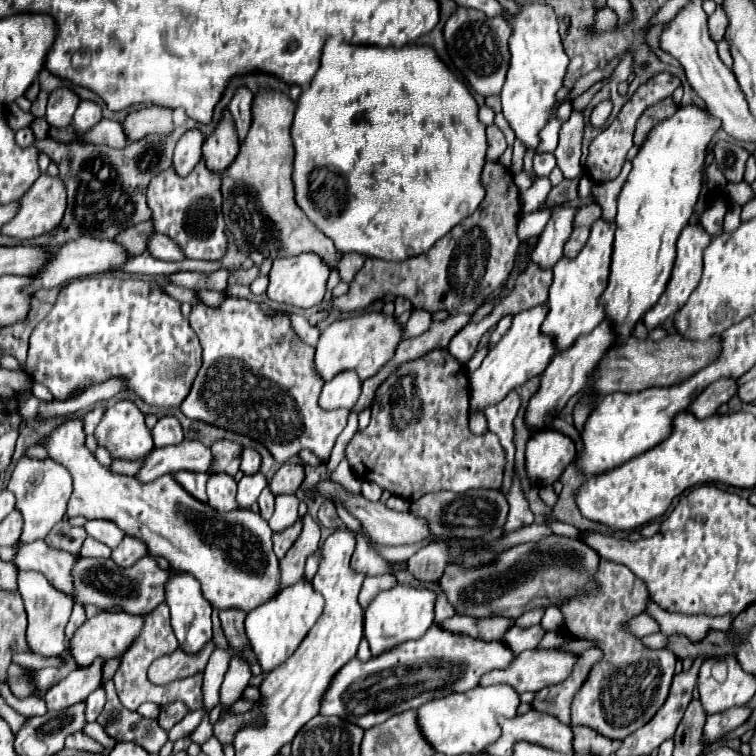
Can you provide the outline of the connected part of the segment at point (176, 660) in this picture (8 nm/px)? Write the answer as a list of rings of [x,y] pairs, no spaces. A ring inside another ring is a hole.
[[[210,640],[198,654],[186,654],[184,650],[174,650],[174,654],[168,654],[166,658],[158,658],[152,662],[148,676],[154,684],[168,684],[178,678],[186,678],[190,674],[196,674],[204,670],[210,654],[214,652],[216,644]]]

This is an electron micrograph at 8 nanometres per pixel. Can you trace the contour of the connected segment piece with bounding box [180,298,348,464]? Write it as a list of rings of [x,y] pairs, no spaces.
[[[234,298],[216,308],[206,304],[194,306],[190,314],[190,326],[198,334],[204,348],[204,362],[190,394],[180,404],[180,410],[188,418],[204,420],[208,424],[216,424],[220,428],[260,440],[278,462],[286,462],[300,450],[308,448],[320,458],[322,464],[326,464],[336,438],[346,426],[348,410],[320,410],[318,396],[324,382],[314,370],[314,348],[296,336],[288,316],[264,316],[256,302]]]

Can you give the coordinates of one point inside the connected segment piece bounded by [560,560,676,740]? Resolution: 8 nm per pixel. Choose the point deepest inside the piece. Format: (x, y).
(626, 689)

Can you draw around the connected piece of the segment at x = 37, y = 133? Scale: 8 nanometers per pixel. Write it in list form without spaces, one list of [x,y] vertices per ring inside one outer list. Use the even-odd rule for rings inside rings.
[[[36,118],[32,124],[30,124],[30,130],[34,132],[34,138],[40,140],[40,138],[46,138],[48,136],[48,122],[44,118]]]

